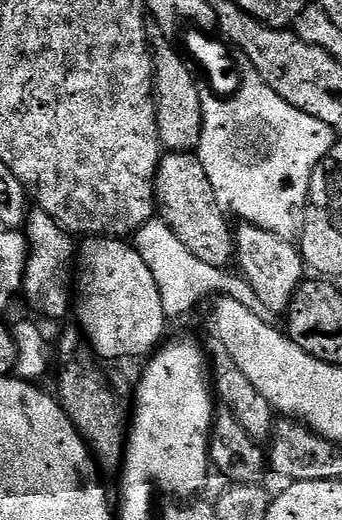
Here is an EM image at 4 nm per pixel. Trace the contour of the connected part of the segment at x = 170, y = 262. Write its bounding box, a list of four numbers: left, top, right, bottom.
[132,220,234,319]

